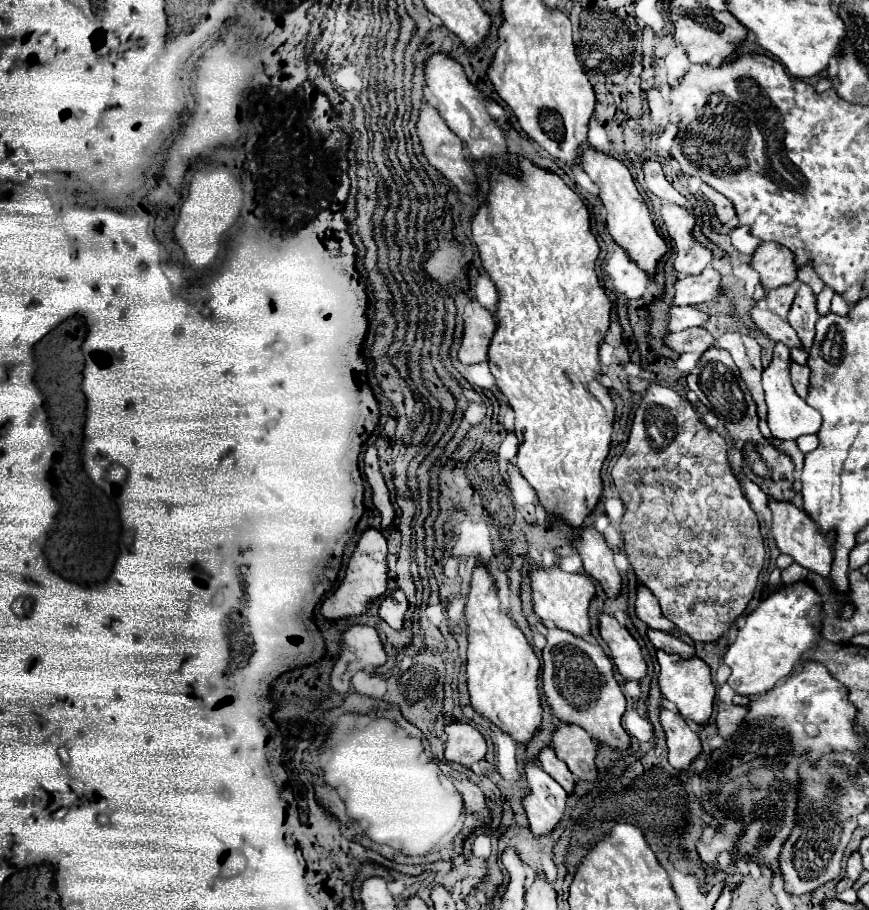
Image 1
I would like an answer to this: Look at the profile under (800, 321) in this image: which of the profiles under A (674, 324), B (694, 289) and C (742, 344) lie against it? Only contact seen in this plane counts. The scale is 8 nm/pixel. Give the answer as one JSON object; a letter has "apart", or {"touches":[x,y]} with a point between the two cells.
{"A":"apart","B":"apart","C":"apart"}

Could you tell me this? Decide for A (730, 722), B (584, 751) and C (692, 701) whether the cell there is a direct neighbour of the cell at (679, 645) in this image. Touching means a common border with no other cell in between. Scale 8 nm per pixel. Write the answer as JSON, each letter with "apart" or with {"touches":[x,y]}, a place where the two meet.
{"A":"apart","B":"apart","C":{"touches":[675,652]}}

